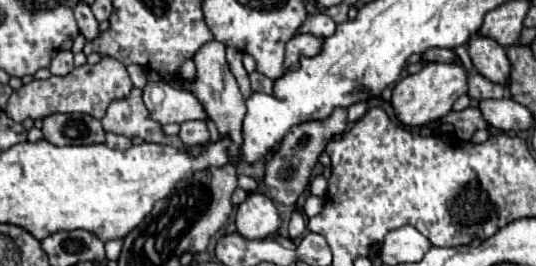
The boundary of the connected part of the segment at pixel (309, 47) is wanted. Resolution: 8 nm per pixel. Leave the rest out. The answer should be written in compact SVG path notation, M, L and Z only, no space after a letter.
M296 33L286 43L286 57L284 57L284 73L298 69L298 63L302 57L314 57L318 51L322 51L322 37L310 35L310 33Z

